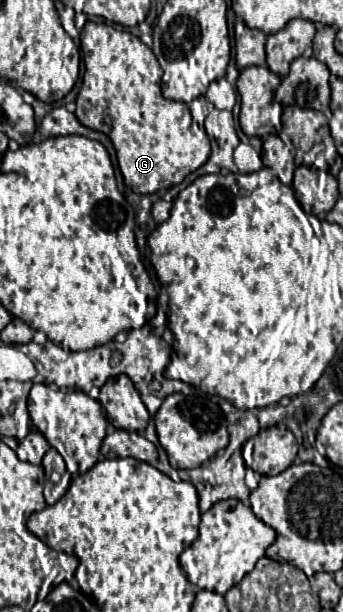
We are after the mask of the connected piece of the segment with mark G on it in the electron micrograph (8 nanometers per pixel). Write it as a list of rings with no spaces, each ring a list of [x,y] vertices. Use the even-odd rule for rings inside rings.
[[[87,22],[81,32],[81,52],[85,60],[83,86],[77,96],[75,116],[87,128],[105,132],[119,158],[119,170],[128,190],[137,194],[155,194],[159,188],[169,188],[181,184],[185,176],[195,172],[207,162],[211,153],[210,140],[203,127],[195,124],[185,102],[165,100],[161,94],[163,70],[149,46],[145,46],[137,36],[125,30],[115,30],[107,24]]]

